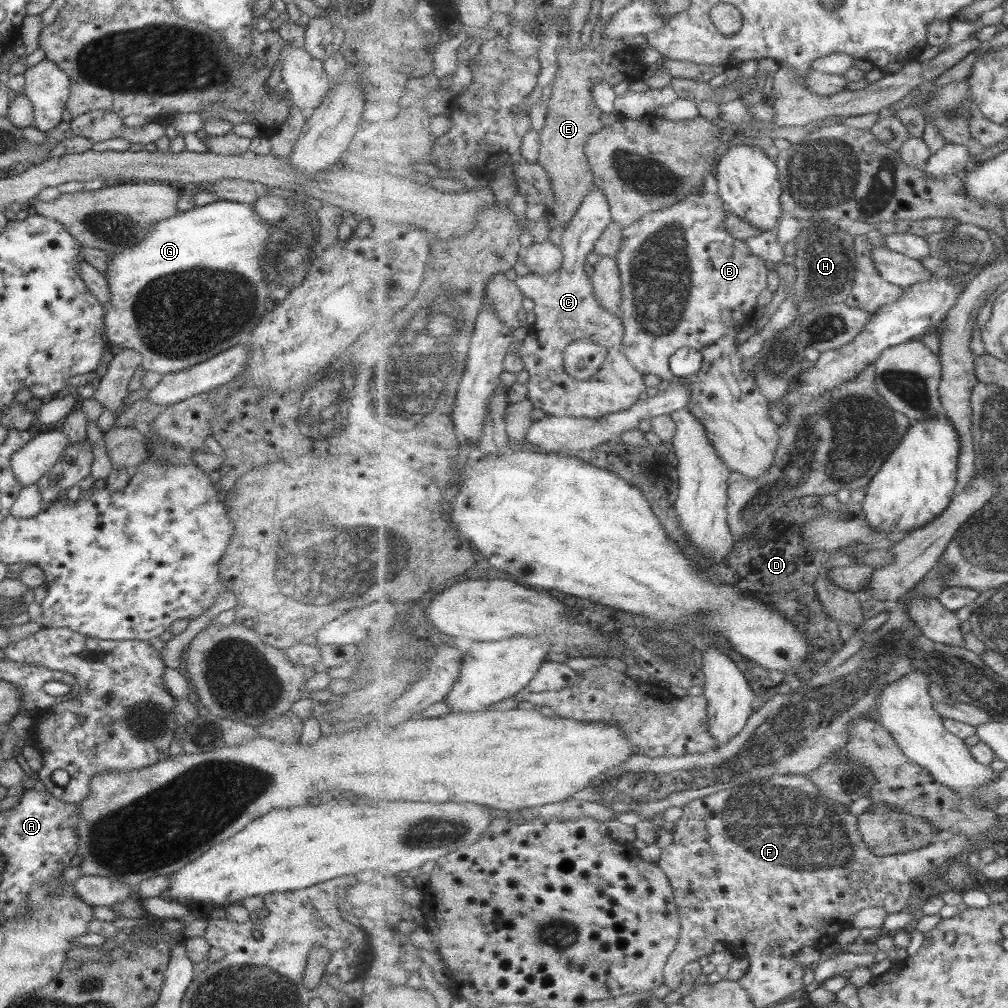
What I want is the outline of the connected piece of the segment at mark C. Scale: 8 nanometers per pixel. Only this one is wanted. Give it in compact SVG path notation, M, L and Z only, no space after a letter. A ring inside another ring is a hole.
M595 182L591 192L567 224L561 236L561 247L564 254L564 263L560 271L552 272L548 275L535 275L530 272L527 275L517 276L515 282L524 292L525 296L535 301L534 314L536 315L535 324L530 328L527 338L523 340L523 344L518 347L518 354L524 363L524 370L530 375L528 382L529 394L528 398L538 409L544 410L546 414L559 417L575 417L575 418L600 418L613 412L621 412L629 410L638 402L639 396L647 390L645 385L645 376L635 365L627 358L625 352L622 351L623 339L626 328L624 327L621 316L611 313L604 308L598 301L598 297L594 293L594 282L591 277L585 273L585 262L587 256L596 249L597 241L612 223L612 212L607 195ZM579 339L587 339L595 344L600 344L608 348L608 357L600 371L594 376L594 379L588 382L579 382L573 378L564 369L564 352L567 346L573 341ZM543 379L550 380L553 386L549 390L541 389L539 384Z

